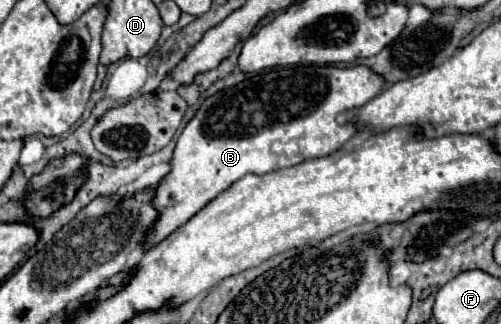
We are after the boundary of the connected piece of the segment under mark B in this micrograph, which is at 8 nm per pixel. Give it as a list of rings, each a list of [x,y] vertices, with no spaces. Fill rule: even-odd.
[[[364,64],[348,68],[290,66],[274,68],[236,84],[236,98],[234,88],[206,98],[182,130],[176,142],[172,170],[156,188],[154,208],[160,212],[160,218],[148,232],[144,250],[186,224],[200,208],[242,176],[262,176],[336,152],[358,132],[354,122],[338,124],[336,116],[364,106],[382,92],[384,84],[384,76]],[[274,142],[294,142],[292,156],[286,152],[274,154]]]

